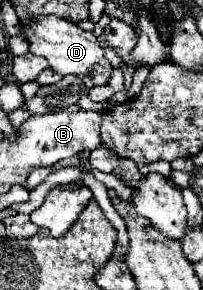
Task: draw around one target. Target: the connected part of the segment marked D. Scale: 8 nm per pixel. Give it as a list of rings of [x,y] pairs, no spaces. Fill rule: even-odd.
[[[31,16],[27,18],[27,24],[23,24],[21,20],[19,24],[21,24],[21,32],[25,40],[29,42],[29,52],[47,58],[49,66],[63,76],[87,74],[103,58],[103,50],[95,34],[77,28],[77,24],[69,20],[63,20],[59,16]]]

